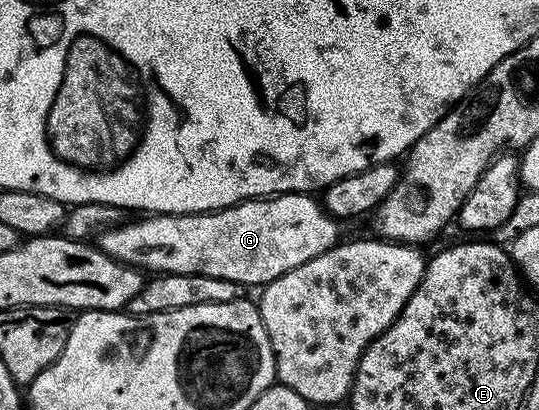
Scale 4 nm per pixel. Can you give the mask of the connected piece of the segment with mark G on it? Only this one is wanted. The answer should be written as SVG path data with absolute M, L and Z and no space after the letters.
M281 193L262 199L248 199L231 206L230 209L217 209L213 213L160 213L143 215L140 221L128 225L116 224L102 234L97 241L98 248L124 265L134 265L148 274L192 273L193 275L213 275L217 279L229 279L244 287L268 285L273 279L309 263L317 255L340 244L340 222L323 210L314 196L305 193Z

